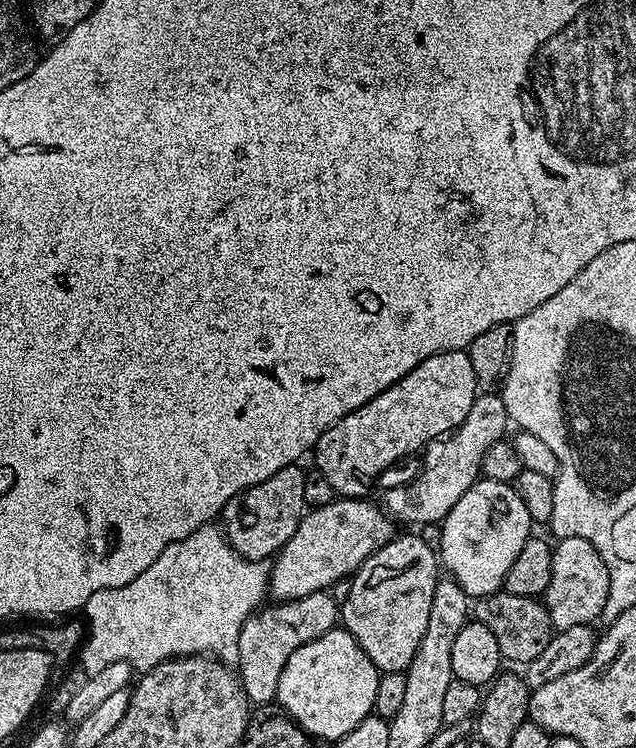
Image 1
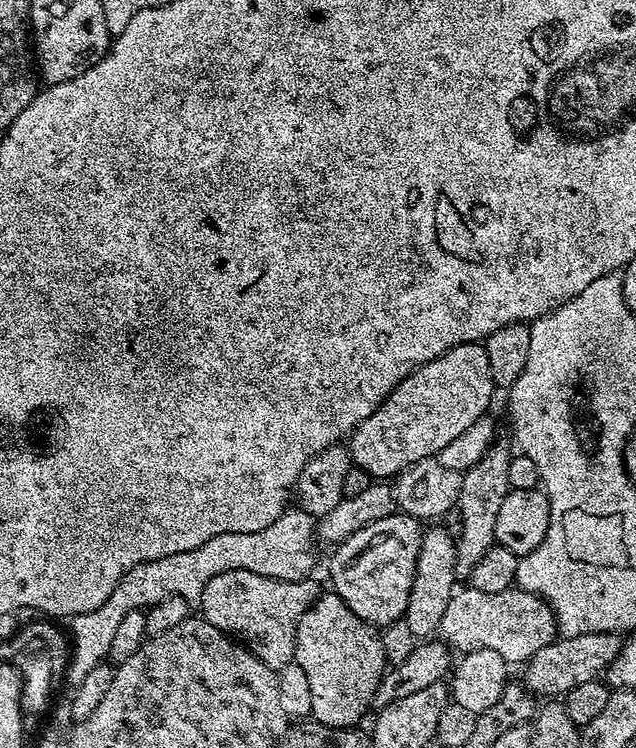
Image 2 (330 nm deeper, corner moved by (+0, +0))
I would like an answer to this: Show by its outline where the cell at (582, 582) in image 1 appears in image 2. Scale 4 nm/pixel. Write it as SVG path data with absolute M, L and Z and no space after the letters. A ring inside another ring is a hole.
M464 586L452 593L450 606L446 606L446 614L442 614L438 636L457 653L494 650L494 654L502 654L509 666L524 666L542 646L557 639L558 633L556 615L544 597L515 586L498 594L486 594L483 590Z

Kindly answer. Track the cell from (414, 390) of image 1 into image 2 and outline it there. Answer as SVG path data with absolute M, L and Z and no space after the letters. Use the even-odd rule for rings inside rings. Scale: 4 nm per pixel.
M483 343L459 344L449 352L423 364L414 370L389 396L352 431L346 447L352 453L355 467L366 470L374 478L395 478L405 472L414 462L439 457L442 446L447 446L458 434L463 434L478 418L489 411L494 385L490 378L490 362L486 362Z

